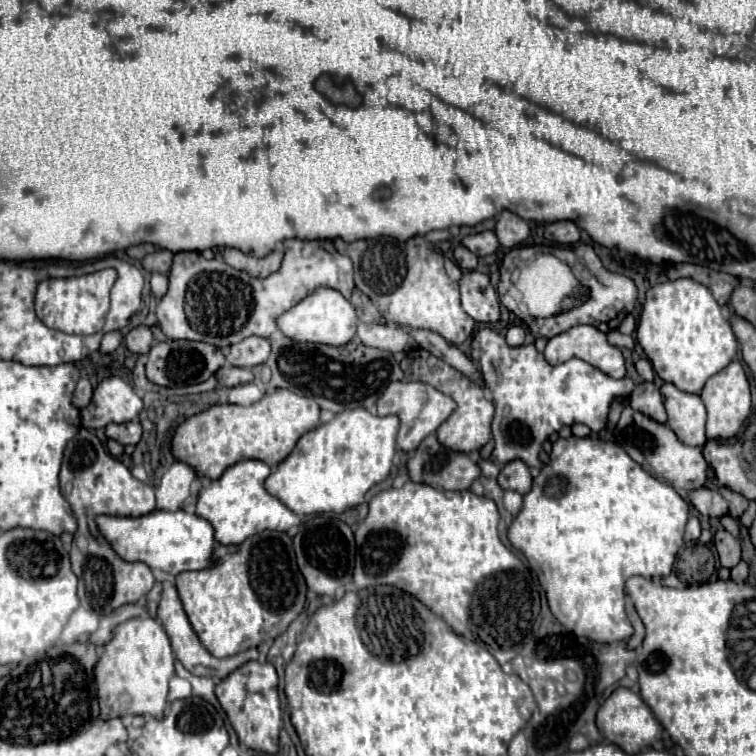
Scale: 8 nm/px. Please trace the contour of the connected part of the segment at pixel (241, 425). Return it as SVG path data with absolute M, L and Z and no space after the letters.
M276 389L270 395L264 395L260 401L242 407L242 405L214 405L198 415L188 417L178 429L176 435L172 439L172 453L178 461L188 463L194 471L204 473L210 479L220 479L222 473L232 467L234 463L242 461L242 459L260 459L266 465L274 467L280 461L284 461L290 451L294 449L296 441L302 437L302 433L314 429L320 425L320 407L316 401L312 401L310 397L302 397L296 395L288 389Z

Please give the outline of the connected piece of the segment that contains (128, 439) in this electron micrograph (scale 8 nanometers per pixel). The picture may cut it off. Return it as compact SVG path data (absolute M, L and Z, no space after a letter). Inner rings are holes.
M134 419L134 421L128 421L128 423L110 423L106 425L106 437L122 443L122 445L136 445L140 441L140 435L142 435L142 427L140 427L140 421Z

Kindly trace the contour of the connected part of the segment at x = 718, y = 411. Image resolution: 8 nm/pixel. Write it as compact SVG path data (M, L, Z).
M734 359L722 371L712 375L706 381L700 397L708 409L706 437L708 439L730 439L730 437L738 435L746 417L750 415L750 385L748 385L748 379L746 379L746 373L742 369L741 362Z

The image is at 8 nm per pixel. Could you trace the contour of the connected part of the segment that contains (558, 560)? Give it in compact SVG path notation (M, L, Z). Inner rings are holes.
M570 437L570 439L558 439L552 445L552 453L550 453L550 463L542 467L540 475L534 479L530 493L524 495L524 505L520 509L520 513L514 517L510 529L508 529L508 539L512 543L514 549L522 551L524 557L528 559L528 563L532 565L532 569L538 575L538 581L542 585L542 589L546 591L548 597L548 605L552 615L566 627L570 629L576 637L585 637L590 641L598 641L598 643L612 643L612 641L626 641L634 629L628 621L628 617L624 615L624 603L626 603L626 595L624 595L624 581L628 577L640 575L646 579L662 579L668 577L676 559L678 549L684 543L684 525L688 521L688 503L666 483L654 479L650 473L646 473L636 461L632 461L628 457L628 453L614 445L614 443L606 443L602 439L592 439L592 437Z

